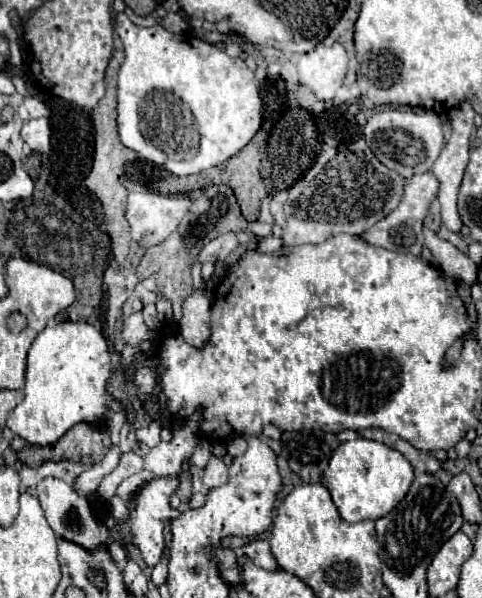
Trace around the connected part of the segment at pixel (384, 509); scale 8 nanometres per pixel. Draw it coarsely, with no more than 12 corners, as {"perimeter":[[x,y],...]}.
{"perimeter":[[378,441],[340,443],[326,487],[348,523],[388,515],[414,479]]}

